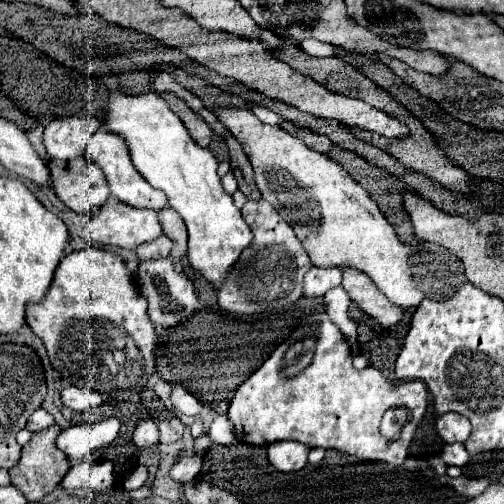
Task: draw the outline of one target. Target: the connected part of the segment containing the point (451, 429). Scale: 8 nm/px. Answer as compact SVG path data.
M446 412L444 416L440 416L436 420L436 430L442 436L444 442L452 444L452 442L466 442L472 428L468 424L468 420L456 412Z

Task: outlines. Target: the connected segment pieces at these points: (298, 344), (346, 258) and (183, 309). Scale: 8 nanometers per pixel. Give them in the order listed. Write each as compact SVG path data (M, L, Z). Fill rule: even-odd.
M310 312L300 320L290 336L264 360L264 364L238 386L228 408L228 418L234 424L236 438L246 444L268 446L276 440L296 440L310 448L336 448L358 460L380 460L392 466L400 466L408 456L408 446L414 438L414 430L418 428L426 412L426 404L428 392L422 382L402 382L396 388L376 368L356 370L352 366L350 346L340 328L328 318L326 312ZM398 406L406 406L410 418L400 430L398 438L388 442L378 430L380 418L388 408Z
M214 106L212 112L218 116L218 120L232 132L232 136L242 144L252 168L254 168L254 180L262 194L262 198L272 204L278 214L288 220L288 224L294 228L298 240L302 242L304 250L308 252L314 266L330 268L330 266L352 266L364 272L372 278L372 282L378 286L380 292L386 294L386 298L400 306L400 308L416 308L424 298L448 298L450 292L454 294L466 280L462 262L450 254L446 248L436 246L432 242L424 242L424 248L414 248L410 244L402 244L396 238L394 228L390 222L382 216L376 202L370 198L370 194L356 184L350 174L330 160L326 154L320 154L316 150L310 150L300 138L290 136L278 126L266 126L260 122L254 112L248 108L232 108L232 106Z
M168 258L166 260L140 262L134 278L136 278L140 294L148 300L148 316L154 324L176 326L180 320L188 318L192 314L192 310L196 308L198 298L196 298L196 292L192 288L192 282Z

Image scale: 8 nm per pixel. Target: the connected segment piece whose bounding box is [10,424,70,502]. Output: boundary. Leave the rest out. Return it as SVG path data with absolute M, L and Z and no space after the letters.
M54 424L54 426L46 428L46 430L40 430L36 434L32 434L30 442L22 448L20 462L10 470L12 484L24 494L24 498L28 502L38 502L46 494L50 494L62 482L62 478L66 476L66 472L70 468L68 458L64 458L64 454L56 448L55 441L60 431L60 427Z

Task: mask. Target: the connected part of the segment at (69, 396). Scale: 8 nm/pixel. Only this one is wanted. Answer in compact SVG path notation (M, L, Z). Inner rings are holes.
M66 386L62 388L62 402L64 406L76 410L76 412L84 412L84 410L92 410L96 406L102 404L102 394L90 388L78 388L78 386Z

